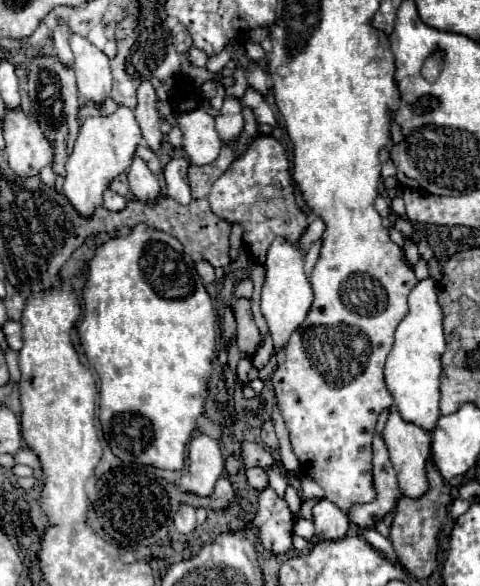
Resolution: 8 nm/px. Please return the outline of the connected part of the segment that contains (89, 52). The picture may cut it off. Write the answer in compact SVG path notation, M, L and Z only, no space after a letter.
M80 34L70 36L70 46L74 52L72 68L76 72L78 90L86 100L98 104L108 96L112 86L108 56Z

